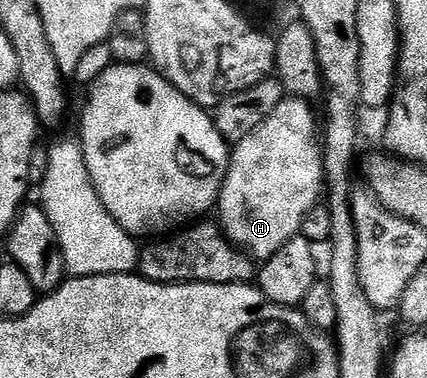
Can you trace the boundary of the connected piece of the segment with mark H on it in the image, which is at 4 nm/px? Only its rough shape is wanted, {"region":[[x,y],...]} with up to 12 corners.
{"region":[[286,96],[235,143],[218,225],[253,259],[321,201],[322,138]]}

